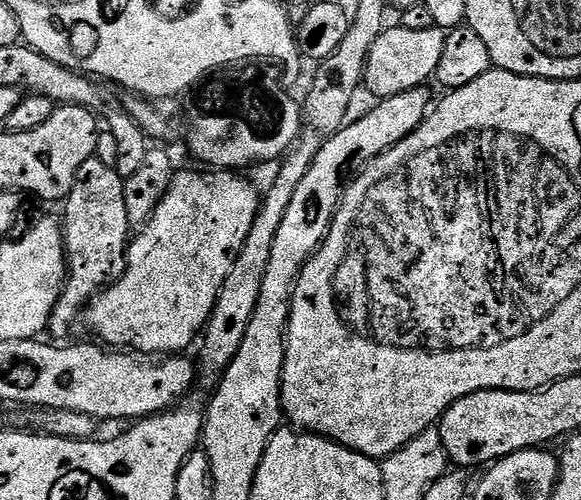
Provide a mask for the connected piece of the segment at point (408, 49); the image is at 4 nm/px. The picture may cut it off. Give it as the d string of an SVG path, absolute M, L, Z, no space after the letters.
M400 24L390 25L375 40L365 65L364 89L380 100L399 96L417 86L425 86L436 75L439 59L443 56L446 31L439 29L415 32L415 28L407 28Z

